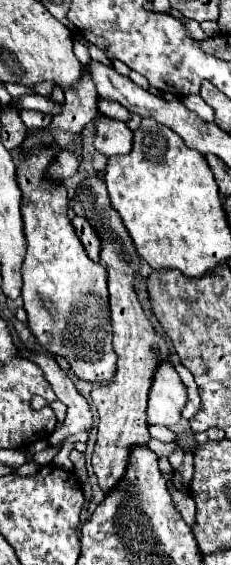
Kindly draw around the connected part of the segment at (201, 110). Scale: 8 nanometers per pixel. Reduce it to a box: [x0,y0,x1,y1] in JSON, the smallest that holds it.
[181,94,215,122]

